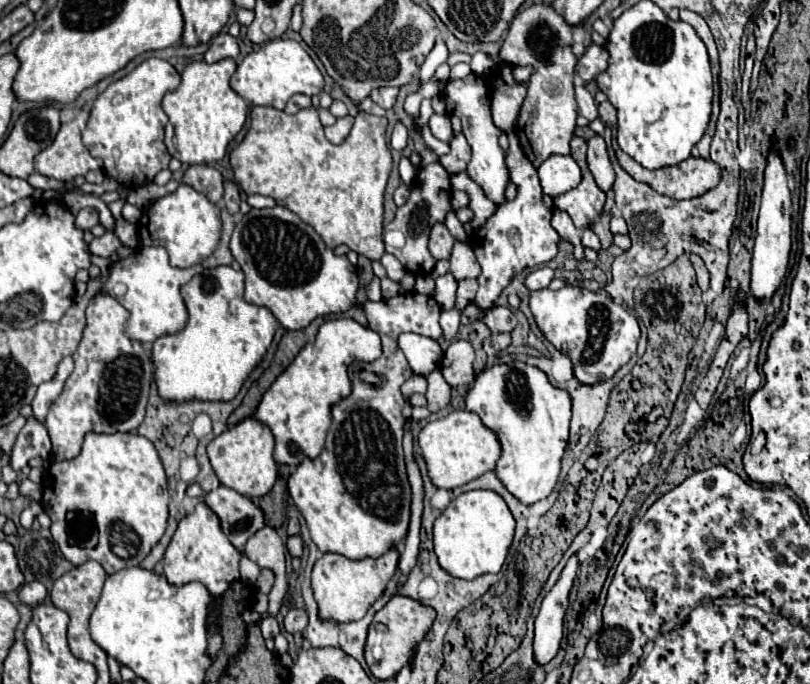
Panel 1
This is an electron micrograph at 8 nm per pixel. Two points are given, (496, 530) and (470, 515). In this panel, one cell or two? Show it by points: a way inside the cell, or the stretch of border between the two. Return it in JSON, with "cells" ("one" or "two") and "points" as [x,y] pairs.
{"cells":"one","points":[[483,526]]}

